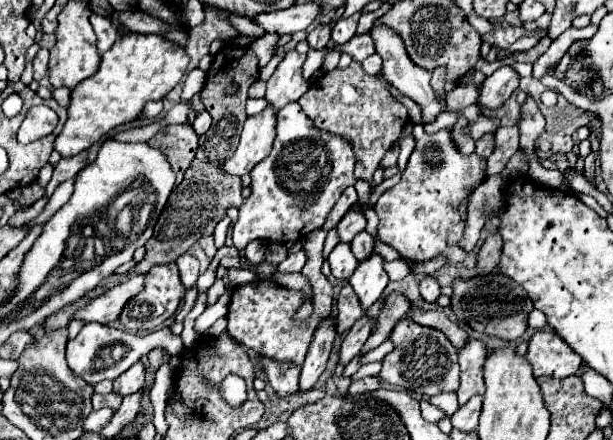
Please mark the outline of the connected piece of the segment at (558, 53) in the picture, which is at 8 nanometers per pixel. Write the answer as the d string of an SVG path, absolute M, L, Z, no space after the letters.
M590 23L588 27L584 27L584 29L576 29L576 27L566 29L558 39L552 41L552 45L548 47L548 51L534 63L534 73L532 73L532 77L540 79L542 75L546 75L548 69L554 67L554 65L564 57L564 53L568 51L568 47L570 47L572 41L576 41L576 39L586 39L586 41L588 41L594 33L596 33L596 27L594 27L592 23Z

